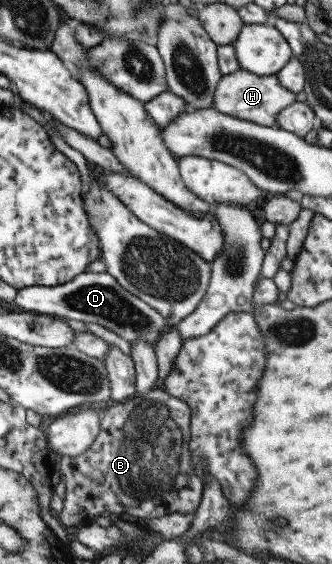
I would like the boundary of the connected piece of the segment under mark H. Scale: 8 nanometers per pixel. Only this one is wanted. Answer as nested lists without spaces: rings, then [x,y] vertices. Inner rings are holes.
[[[239,70],[229,75],[223,75],[214,93],[213,108],[225,115],[237,119],[257,123],[263,127],[278,127],[277,115],[285,107],[295,103],[295,95],[286,88],[276,75],[255,75],[247,70]]]

